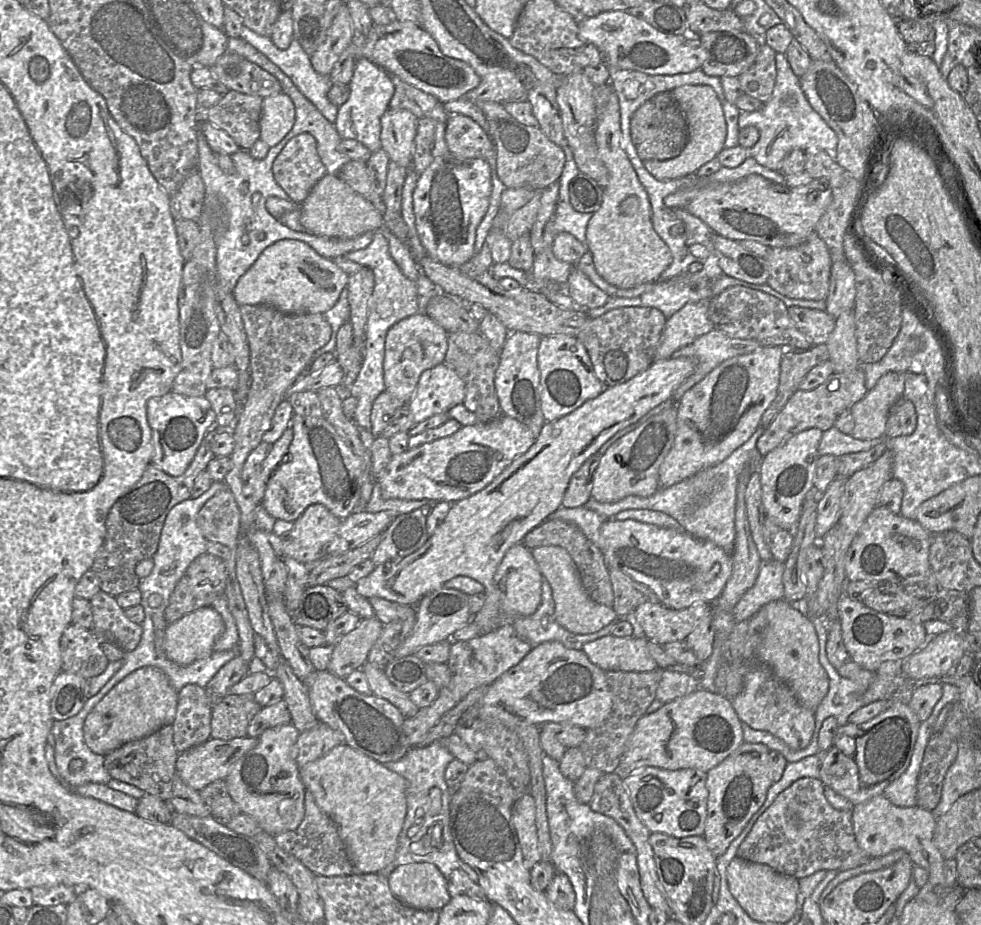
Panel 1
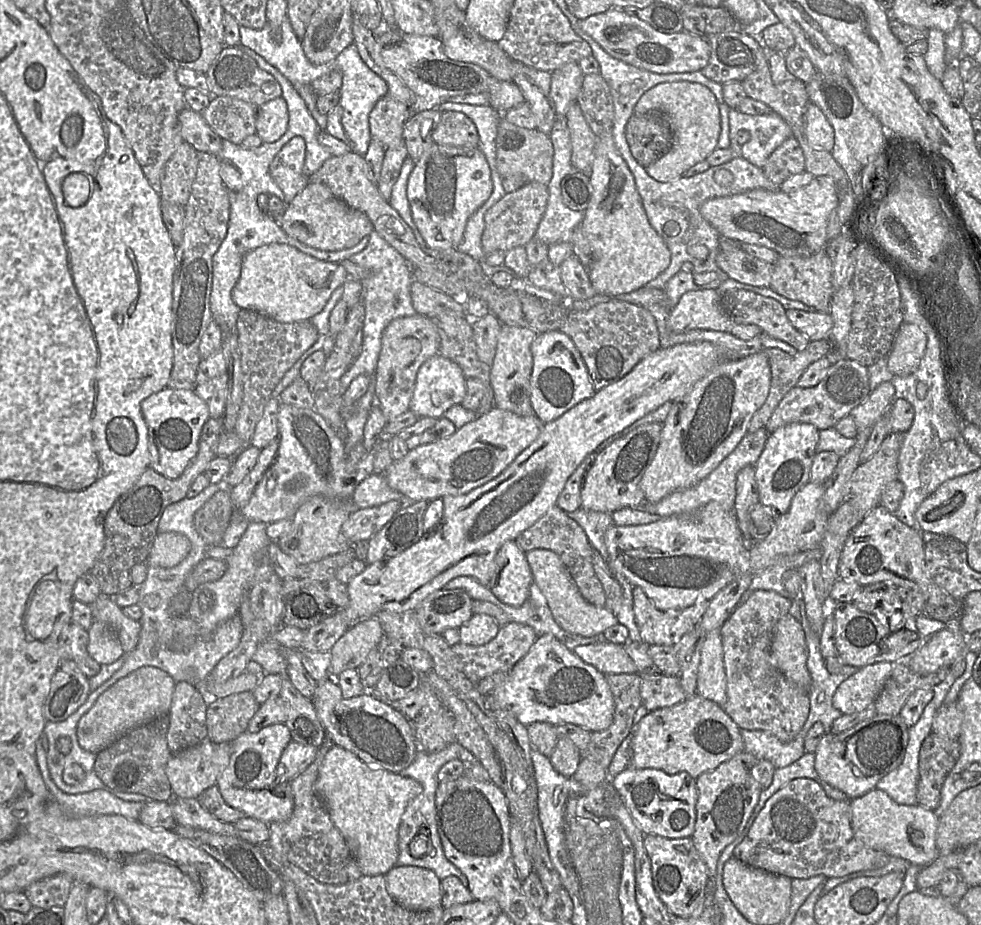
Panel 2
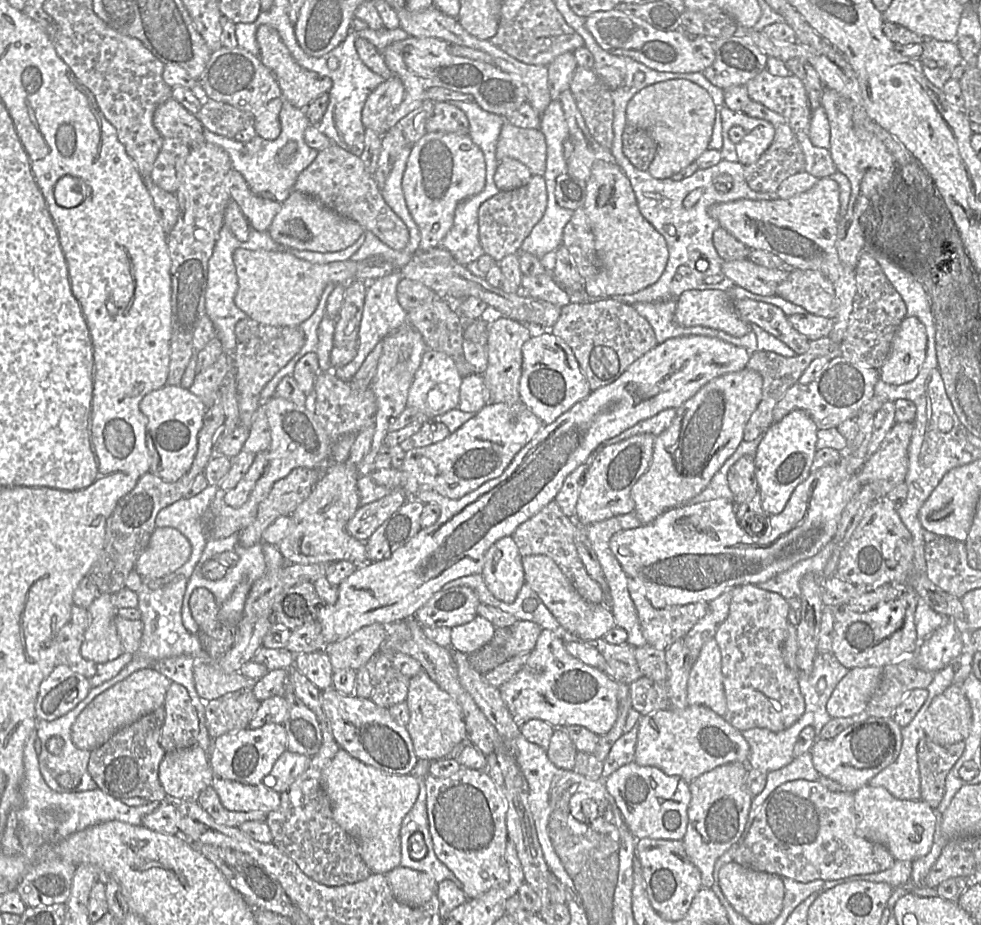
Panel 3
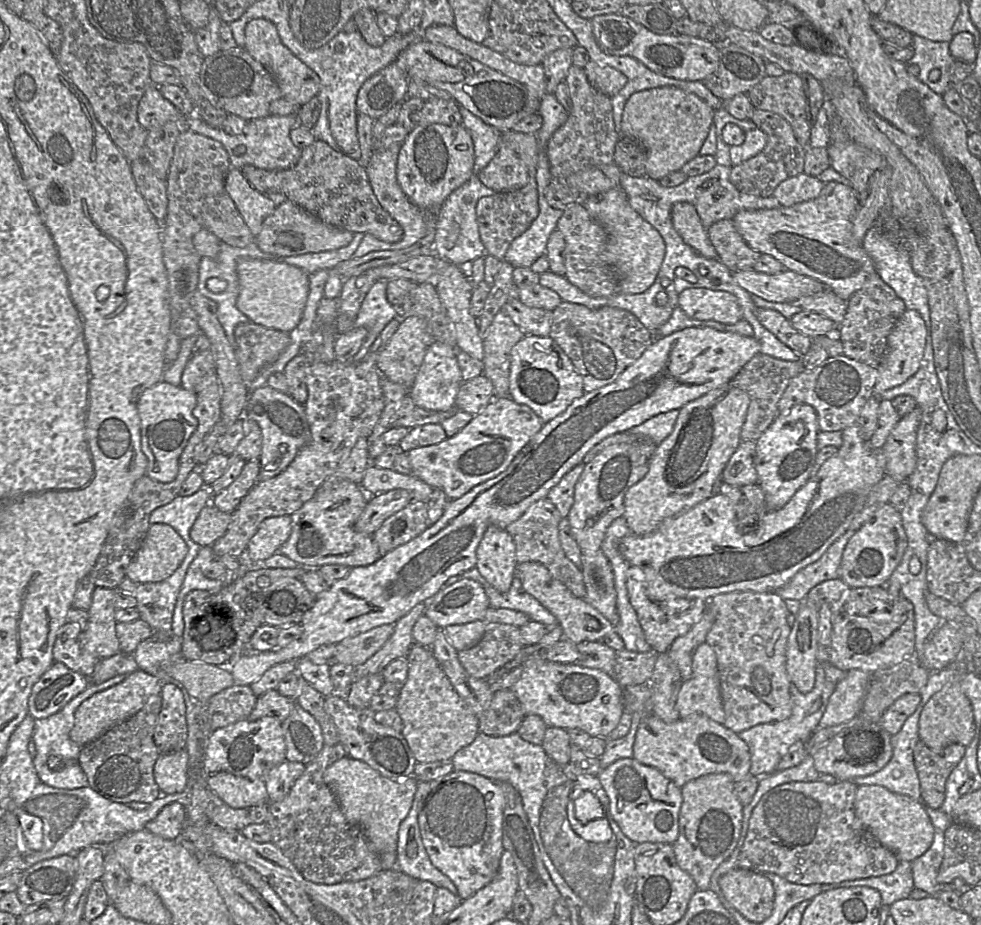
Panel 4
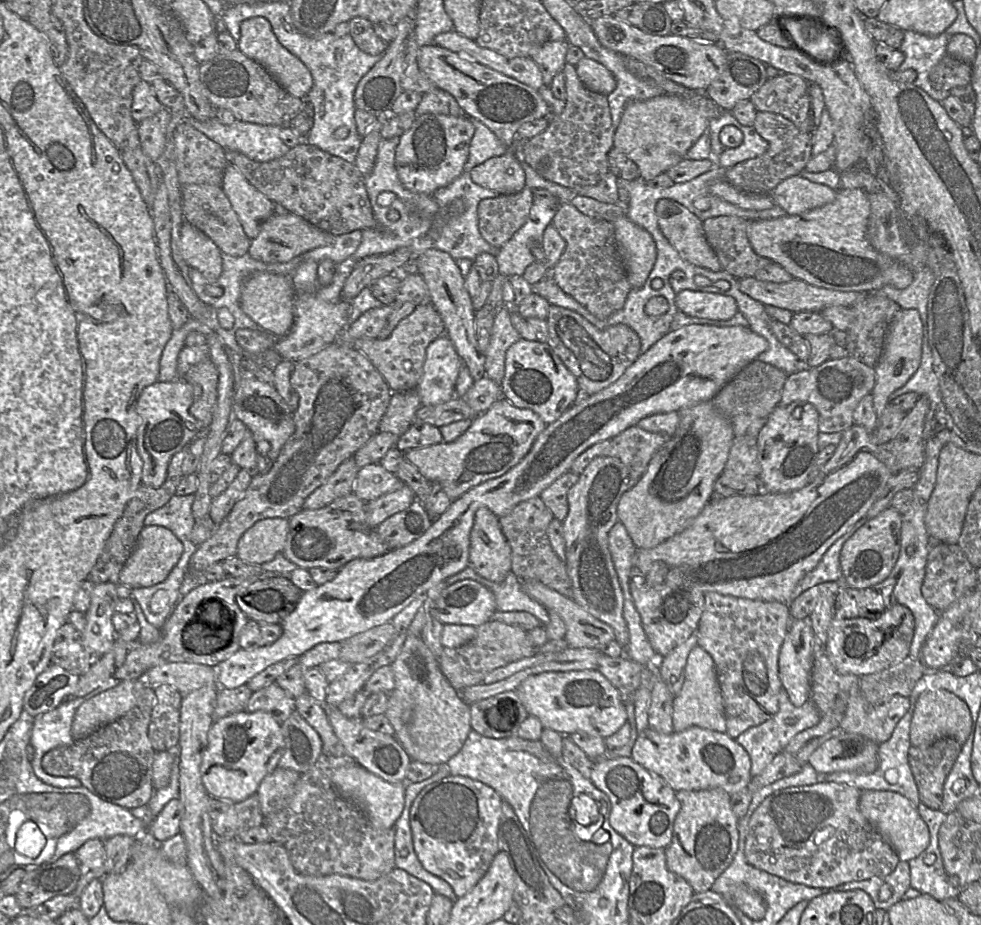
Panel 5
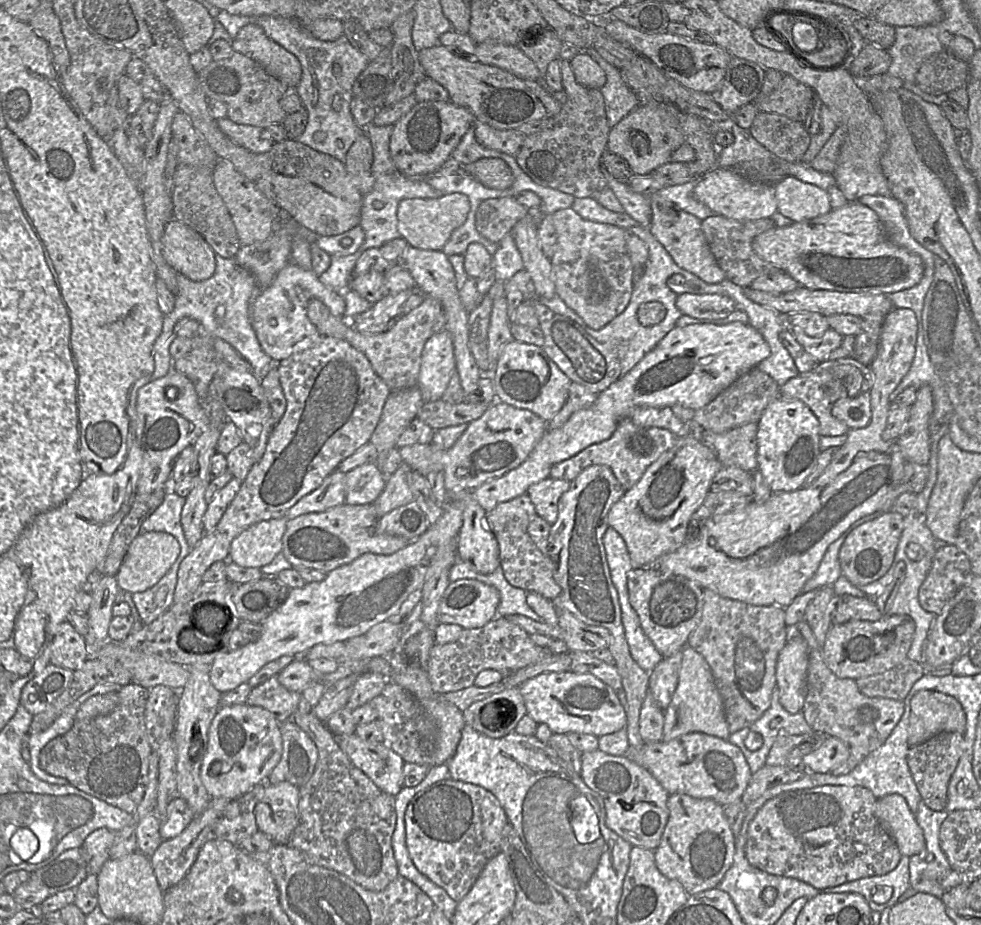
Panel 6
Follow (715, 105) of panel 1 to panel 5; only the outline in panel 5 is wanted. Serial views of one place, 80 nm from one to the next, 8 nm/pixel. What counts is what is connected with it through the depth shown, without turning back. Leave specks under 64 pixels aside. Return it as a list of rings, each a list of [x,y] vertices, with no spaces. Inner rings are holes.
[[[663,94],[629,102],[614,133],[613,146],[636,163],[640,177],[651,180],[678,164],[691,146],[708,131],[709,119],[682,98]]]

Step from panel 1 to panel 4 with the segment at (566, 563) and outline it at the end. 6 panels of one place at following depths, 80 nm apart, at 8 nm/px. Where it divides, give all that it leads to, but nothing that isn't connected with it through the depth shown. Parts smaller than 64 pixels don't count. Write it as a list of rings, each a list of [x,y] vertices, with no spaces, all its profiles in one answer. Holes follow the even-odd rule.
[[[538,562],[518,564],[517,578],[525,592],[537,599],[549,610],[561,625],[564,638],[578,645],[582,642],[601,641],[606,635],[615,630],[612,623],[584,598],[575,597],[559,580],[555,579],[549,570]]]

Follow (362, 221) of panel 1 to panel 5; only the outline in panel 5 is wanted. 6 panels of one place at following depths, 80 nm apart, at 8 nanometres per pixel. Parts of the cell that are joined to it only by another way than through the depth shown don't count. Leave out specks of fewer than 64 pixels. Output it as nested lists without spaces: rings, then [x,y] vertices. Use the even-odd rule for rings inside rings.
[[[287,213],[273,214],[262,226],[259,235],[251,240],[248,254],[263,263],[284,263],[315,248],[334,243],[335,236],[312,225],[304,218]]]

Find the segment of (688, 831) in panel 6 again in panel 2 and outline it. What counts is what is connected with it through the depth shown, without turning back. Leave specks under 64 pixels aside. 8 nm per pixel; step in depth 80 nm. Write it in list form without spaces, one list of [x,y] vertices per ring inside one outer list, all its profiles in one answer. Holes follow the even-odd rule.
[[[743,750],[717,768],[696,778],[696,822],[691,839],[707,867],[708,879],[716,878],[720,854],[741,834],[757,805],[762,788],[752,777],[751,770],[759,761]]]

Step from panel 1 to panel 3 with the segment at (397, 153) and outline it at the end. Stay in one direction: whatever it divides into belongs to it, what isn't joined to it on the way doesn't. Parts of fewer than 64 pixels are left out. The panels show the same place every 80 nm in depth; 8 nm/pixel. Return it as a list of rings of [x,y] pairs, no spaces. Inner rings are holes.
[[[392,75],[375,88],[362,110],[362,122],[365,128],[373,130],[382,137],[388,130],[387,116],[403,101],[405,87],[399,77]]]

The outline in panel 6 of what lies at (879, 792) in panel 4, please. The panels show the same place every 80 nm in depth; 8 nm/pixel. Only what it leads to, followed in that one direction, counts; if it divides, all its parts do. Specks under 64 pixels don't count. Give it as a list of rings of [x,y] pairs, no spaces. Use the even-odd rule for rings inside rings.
[[[889,794],[877,799],[875,816],[894,839],[902,856],[911,857],[925,850],[923,831],[902,796]]]

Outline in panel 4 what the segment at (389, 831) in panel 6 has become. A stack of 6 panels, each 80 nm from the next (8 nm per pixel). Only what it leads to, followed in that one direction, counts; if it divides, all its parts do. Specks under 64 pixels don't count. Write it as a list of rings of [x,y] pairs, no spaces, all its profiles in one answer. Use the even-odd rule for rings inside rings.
[[[300,676],[300,693],[295,699],[319,723],[323,747],[317,757],[306,765],[303,774],[279,802],[268,804],[266,823],[272,833],[272,843],[291,860],[304,878],[319,884],[359,881],[382,871],[379,856],[373,852],[360,826],[345,818],[340,805],[324,781],[325,770],[347,755],[333,720],[325,711],[325,697]]]

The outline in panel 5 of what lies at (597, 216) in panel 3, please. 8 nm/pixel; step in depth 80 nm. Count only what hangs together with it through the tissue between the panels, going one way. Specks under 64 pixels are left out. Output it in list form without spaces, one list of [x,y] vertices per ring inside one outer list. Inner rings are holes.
[[[627,215],[616,218],[612,223],[628,281],[632,288],[640,288],[646,282],[656,261],[655,241],[648,231],[633,223]]]

